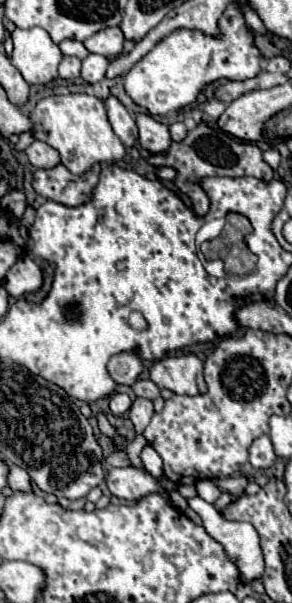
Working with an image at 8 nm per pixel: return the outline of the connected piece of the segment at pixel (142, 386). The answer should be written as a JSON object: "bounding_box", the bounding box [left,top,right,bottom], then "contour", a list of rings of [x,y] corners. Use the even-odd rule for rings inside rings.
{"bounding_box":[132,379,160,401],"contour":[[[138,379],[132,385],[132,391],[136,393],[136,397],[144,397],[144,399],[150,399],[150,401],[154,401],[156,397],[160,397],[160,389],[150,379],[146,379],[146,381]]]}

